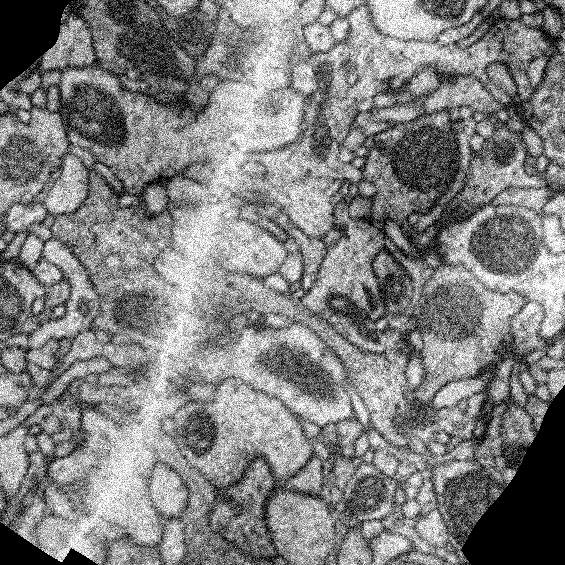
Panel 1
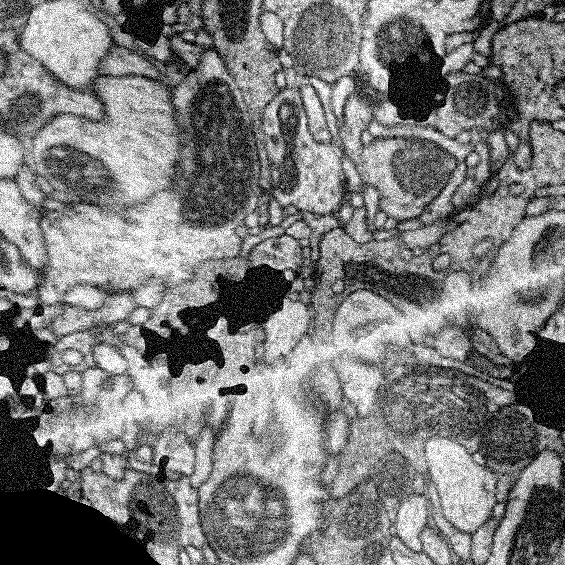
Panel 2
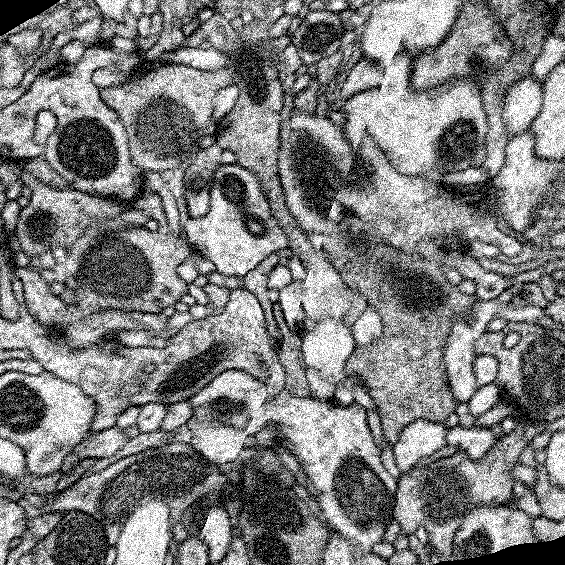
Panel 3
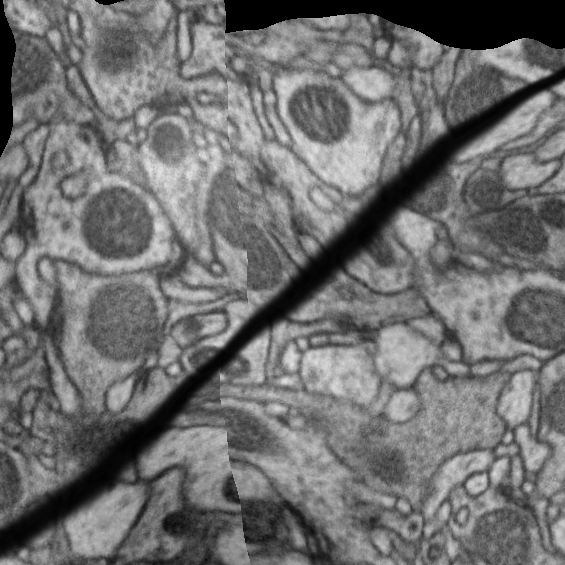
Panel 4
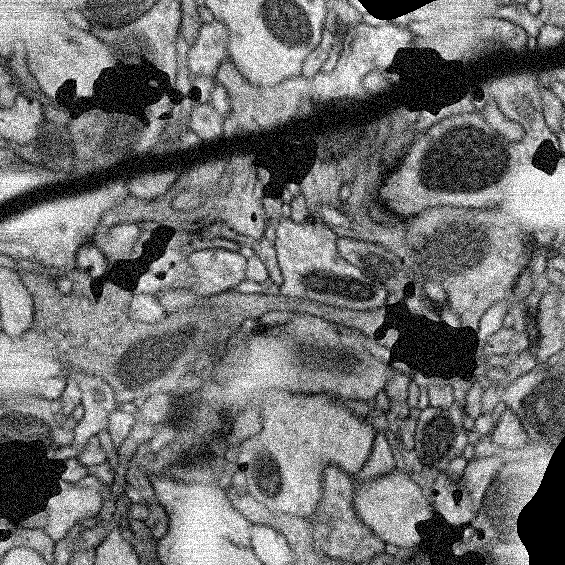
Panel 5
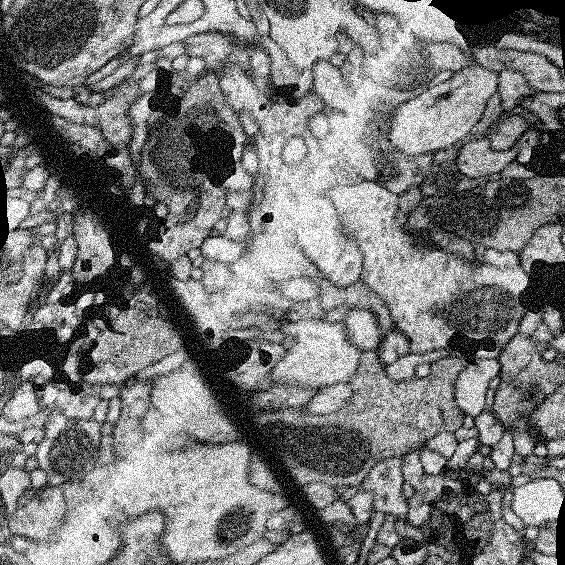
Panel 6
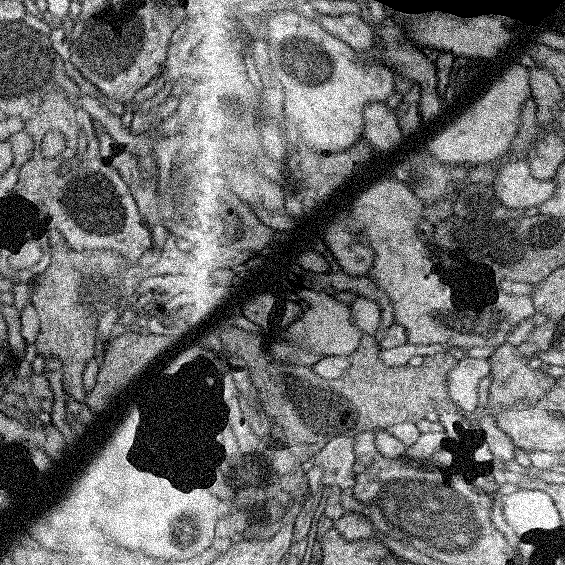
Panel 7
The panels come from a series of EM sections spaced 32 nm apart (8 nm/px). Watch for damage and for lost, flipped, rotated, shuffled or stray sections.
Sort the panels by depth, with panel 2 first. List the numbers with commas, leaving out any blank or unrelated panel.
2, 4, 3, 1, 5, 6, 7

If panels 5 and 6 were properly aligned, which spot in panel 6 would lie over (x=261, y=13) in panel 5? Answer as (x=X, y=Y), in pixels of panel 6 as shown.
(x=309, y=6)

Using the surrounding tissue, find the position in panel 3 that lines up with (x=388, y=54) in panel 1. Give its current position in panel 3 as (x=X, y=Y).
(x=99, y=379)

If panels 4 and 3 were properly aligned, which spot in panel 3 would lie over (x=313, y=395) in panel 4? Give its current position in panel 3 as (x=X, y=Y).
(x=330, y=252)

